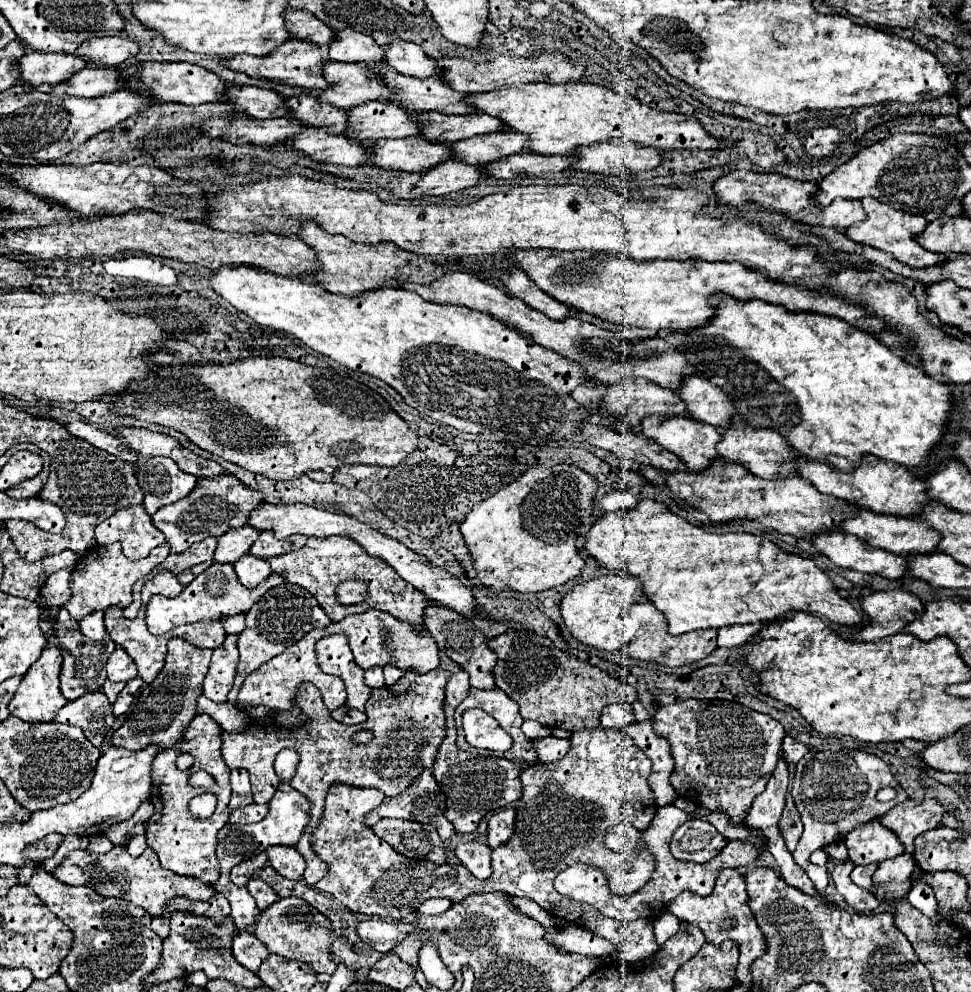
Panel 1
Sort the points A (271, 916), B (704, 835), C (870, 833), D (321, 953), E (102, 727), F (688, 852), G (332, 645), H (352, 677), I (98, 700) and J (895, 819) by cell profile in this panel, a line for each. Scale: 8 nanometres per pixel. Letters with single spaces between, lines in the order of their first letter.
A D
B F
C
E I
G H
J

